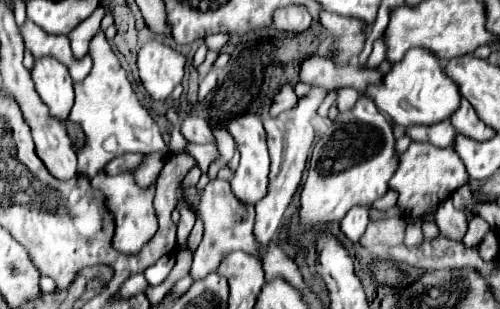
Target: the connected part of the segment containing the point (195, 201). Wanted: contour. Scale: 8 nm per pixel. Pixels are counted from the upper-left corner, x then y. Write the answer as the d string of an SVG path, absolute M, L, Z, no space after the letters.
M214 179L204 187L202 191L196 187L178 187L178 205L190 207L196 217L204 223L204 237L202 243L198 245L192 261L190 275L192 279L204 279L208 273L216 271L216 263L228 255L228 251L246 251L246 253L256 253L256 243L252 237L252 227L254 227L254 205L252 203L240 203L236 195L230 189L230 183L224 179Z

